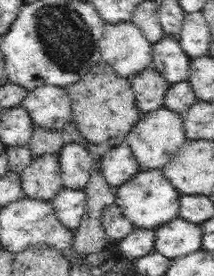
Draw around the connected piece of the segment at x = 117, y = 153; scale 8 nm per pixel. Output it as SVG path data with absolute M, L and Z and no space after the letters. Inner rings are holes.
M123 141L108 148L98 160L98 170L107 186L114 190L131 180L138 173L138 166L128 143Z

